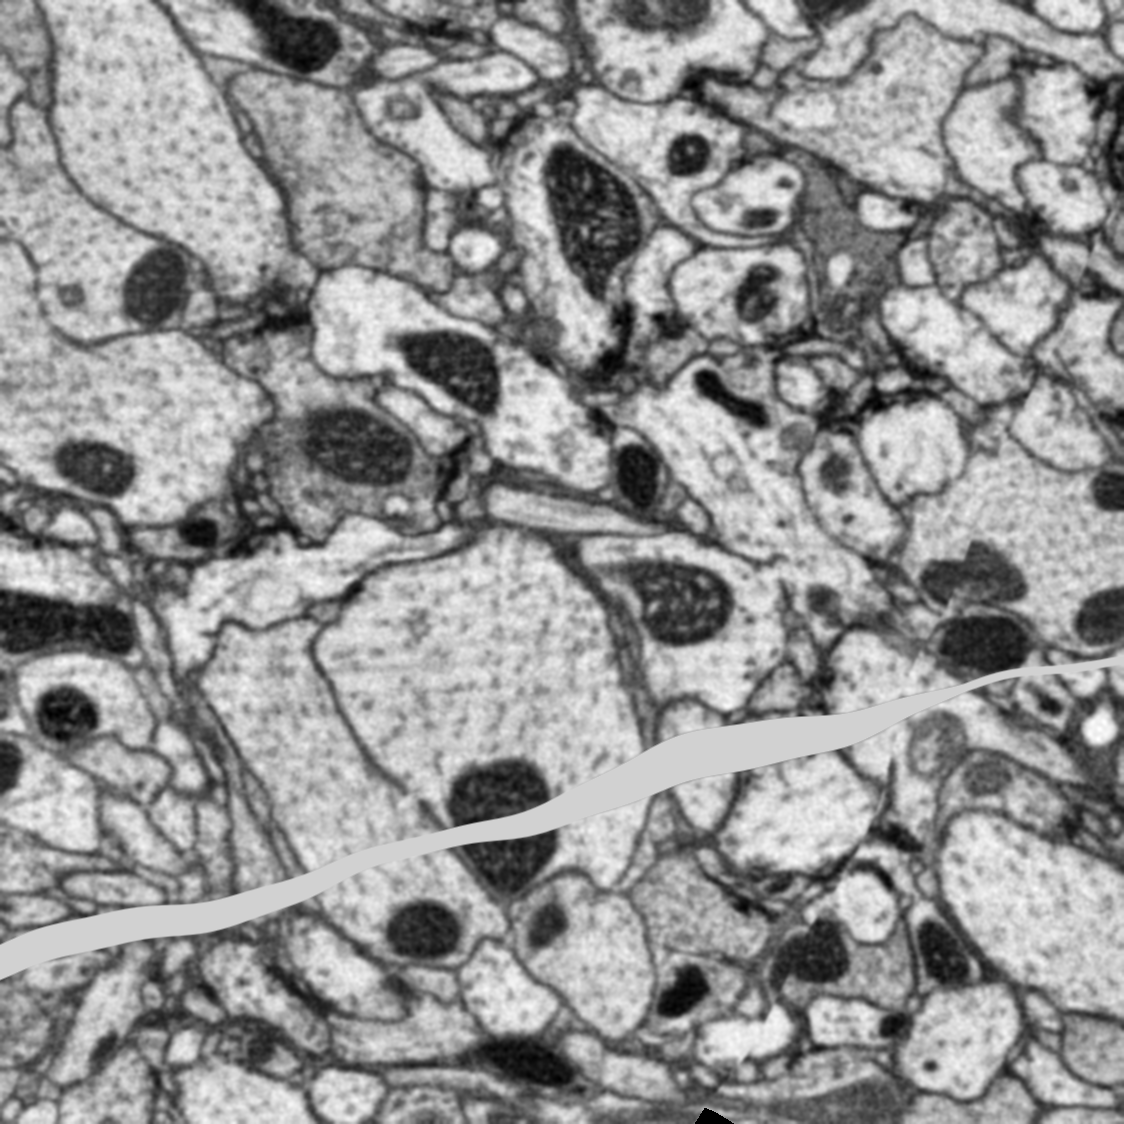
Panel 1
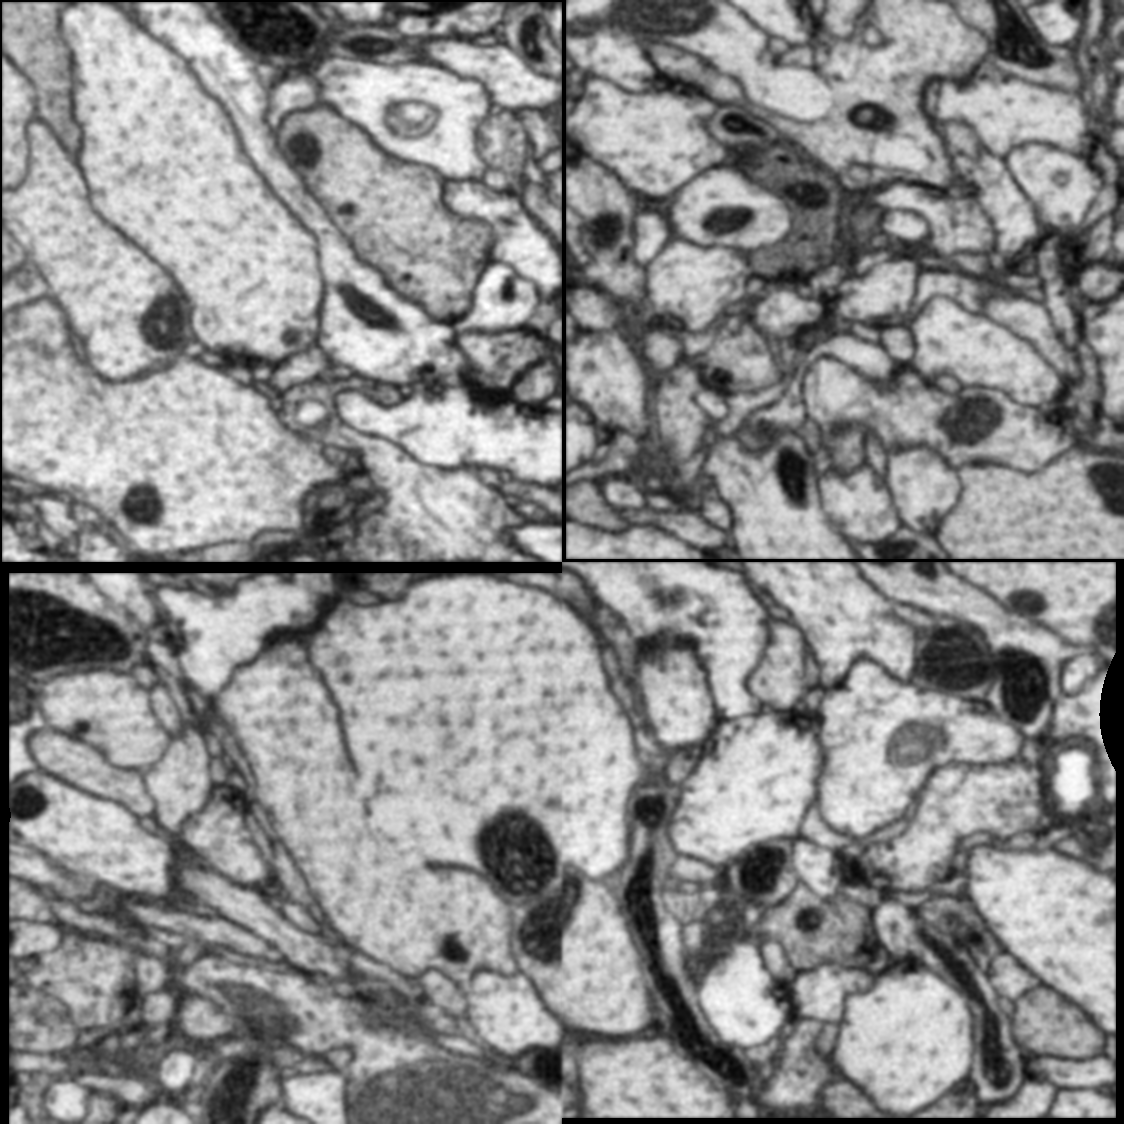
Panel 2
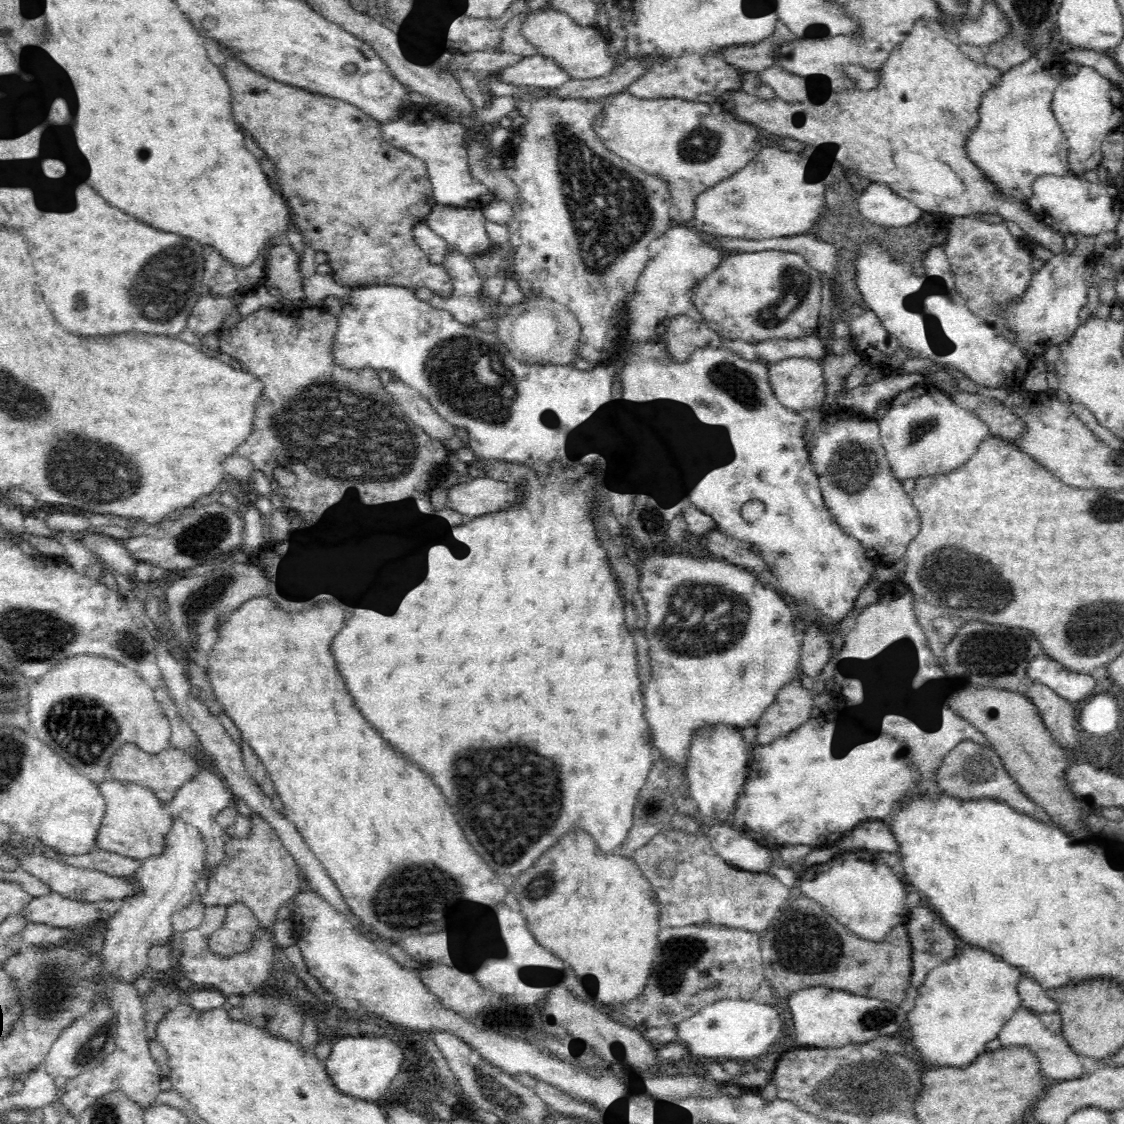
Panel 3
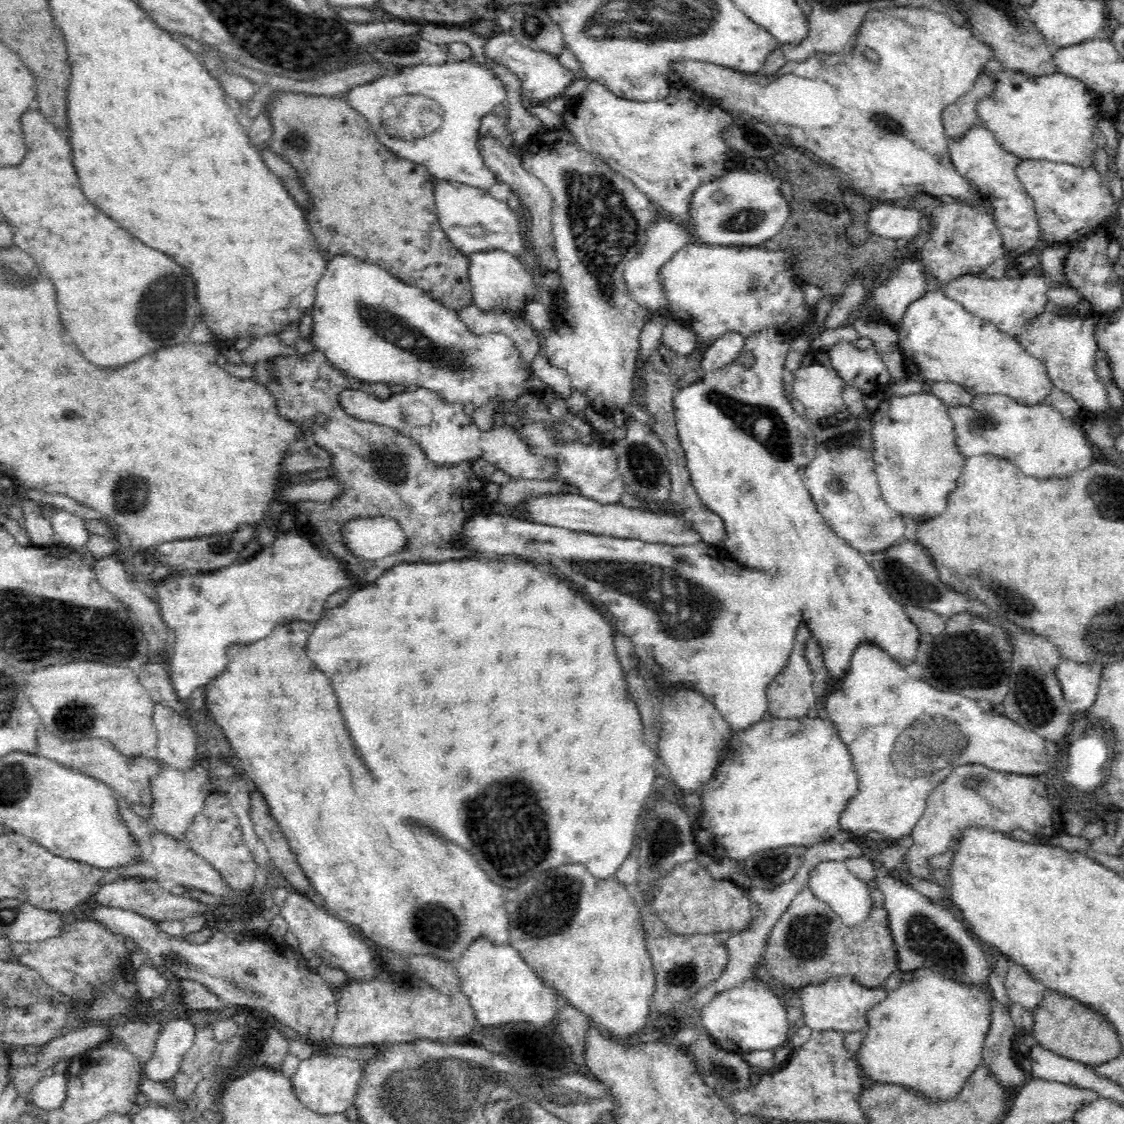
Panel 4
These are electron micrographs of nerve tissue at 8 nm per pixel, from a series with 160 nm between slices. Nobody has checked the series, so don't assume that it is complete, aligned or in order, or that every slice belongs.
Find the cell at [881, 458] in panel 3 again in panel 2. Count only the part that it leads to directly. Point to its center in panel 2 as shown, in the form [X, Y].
[861, 503]

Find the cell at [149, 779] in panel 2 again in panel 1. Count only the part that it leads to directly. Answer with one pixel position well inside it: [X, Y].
[174, 815]

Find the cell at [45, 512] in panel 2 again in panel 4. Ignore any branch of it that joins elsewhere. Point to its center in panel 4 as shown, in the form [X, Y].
[71, 530]

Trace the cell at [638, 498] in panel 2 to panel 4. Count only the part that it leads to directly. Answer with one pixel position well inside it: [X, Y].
[374, 327]

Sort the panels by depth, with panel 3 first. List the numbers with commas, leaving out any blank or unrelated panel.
3, 1, 4, 2

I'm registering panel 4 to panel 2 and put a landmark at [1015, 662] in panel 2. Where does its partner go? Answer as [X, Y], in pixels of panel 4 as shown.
[1024, 669]

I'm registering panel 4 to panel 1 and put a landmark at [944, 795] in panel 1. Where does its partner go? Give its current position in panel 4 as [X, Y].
[936, 793]

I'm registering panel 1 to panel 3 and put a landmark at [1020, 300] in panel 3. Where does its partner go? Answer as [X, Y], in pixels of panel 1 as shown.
[1012, 299]

